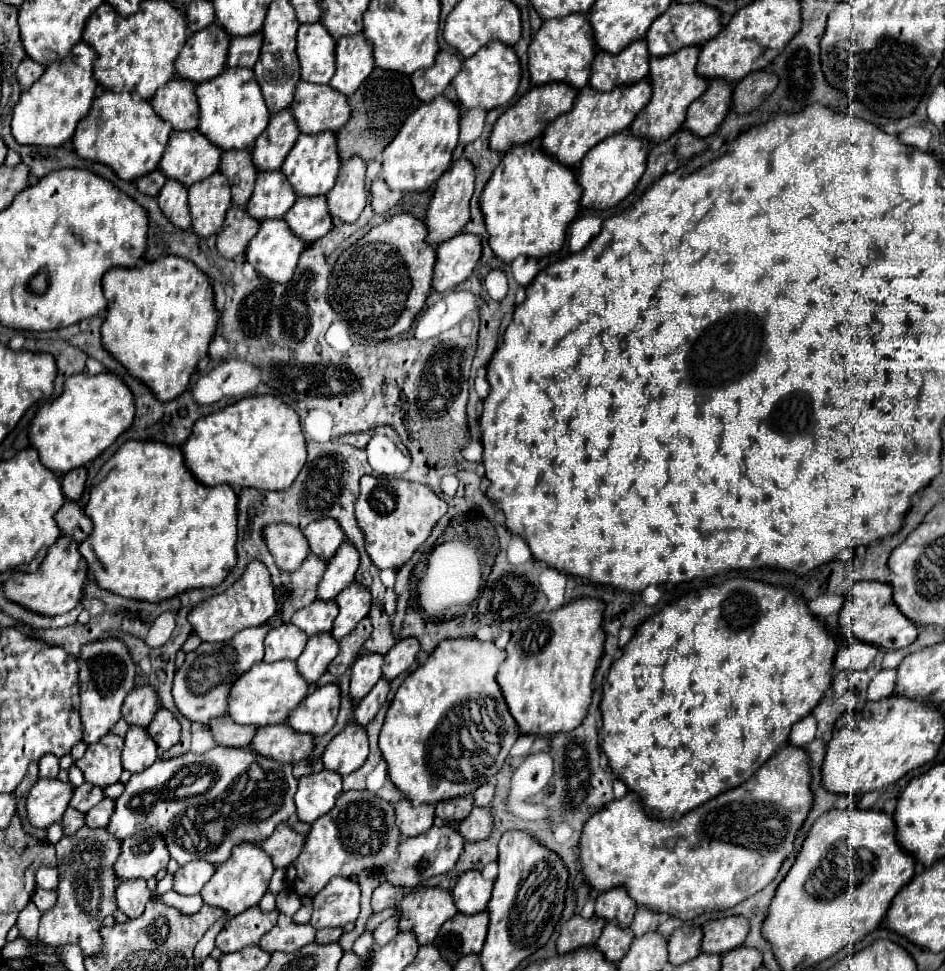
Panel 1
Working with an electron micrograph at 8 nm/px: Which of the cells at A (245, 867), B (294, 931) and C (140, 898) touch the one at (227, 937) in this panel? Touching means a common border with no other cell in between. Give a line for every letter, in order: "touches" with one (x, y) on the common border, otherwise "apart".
A: touches (244, 910)
B: touches (266, 933)
C: apart

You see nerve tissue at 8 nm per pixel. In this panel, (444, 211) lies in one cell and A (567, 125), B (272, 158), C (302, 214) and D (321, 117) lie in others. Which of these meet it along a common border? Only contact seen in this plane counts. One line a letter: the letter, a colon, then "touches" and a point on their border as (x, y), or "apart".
A: apart
B: apart
C: apart
D: apart

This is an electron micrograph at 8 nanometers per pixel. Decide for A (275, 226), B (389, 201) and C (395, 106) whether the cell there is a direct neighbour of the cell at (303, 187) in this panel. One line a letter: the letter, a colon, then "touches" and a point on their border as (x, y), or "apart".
A: apart
B: apart
C: touches (337, 148)

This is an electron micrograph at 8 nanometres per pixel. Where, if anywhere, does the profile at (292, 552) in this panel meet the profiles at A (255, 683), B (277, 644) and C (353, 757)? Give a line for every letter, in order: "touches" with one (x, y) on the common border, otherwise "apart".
A: apart
B: apart
C: apart

